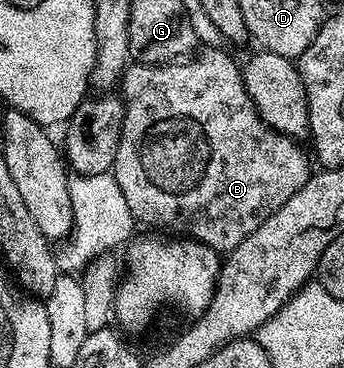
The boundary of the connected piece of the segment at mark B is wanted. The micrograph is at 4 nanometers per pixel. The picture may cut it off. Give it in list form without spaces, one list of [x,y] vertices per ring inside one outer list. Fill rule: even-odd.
[[[201,49],[184,61],[134,62],[126,67],[119,84],[125,112],[111,173],[138,224],[150,223],[150,228],[164,229],[228,253],[247,241],[279,205],[303,189],[311,168],[310,156],[307,151],[305,156],[298,140],[274,131],[261,120],[245,88],[242,68],[221,50]]]

